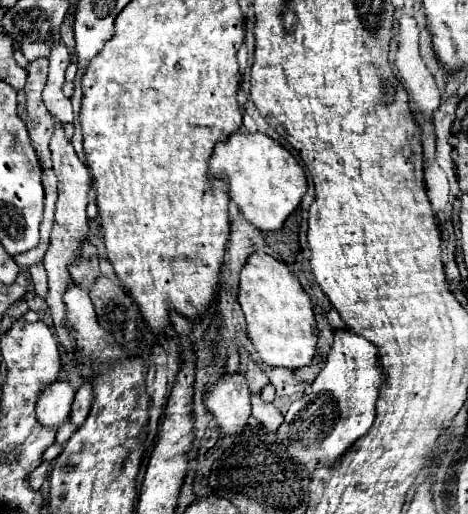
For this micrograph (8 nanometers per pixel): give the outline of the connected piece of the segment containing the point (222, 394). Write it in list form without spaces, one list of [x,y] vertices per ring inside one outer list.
[[[240,373],[222,375],[204,397],[204,403],[208,413],[216,419],[222,437],[236,437],[244,433],[250,417],[250,391]]]

